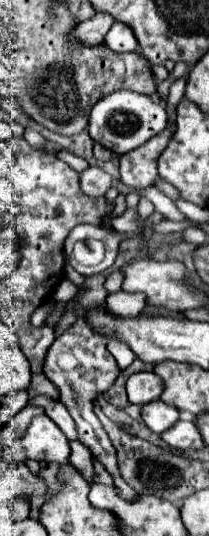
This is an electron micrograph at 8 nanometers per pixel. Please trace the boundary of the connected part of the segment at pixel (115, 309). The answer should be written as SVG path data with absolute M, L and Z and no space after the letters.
M116 292L116 294L108 294L104 300L104 308L108 314L116 316L116 318L134 318L138 316L138 312L142 312L144 308L144 296L142 294L128 294L128 292Z

